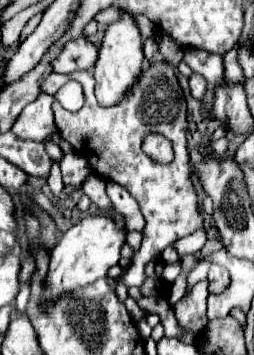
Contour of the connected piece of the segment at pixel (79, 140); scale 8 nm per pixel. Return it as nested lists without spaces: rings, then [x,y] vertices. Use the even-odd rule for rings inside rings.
[[[144,62],[144,74],[140,82],[132,88],[132,94],[114,108],[100,108],[94,98],[94,78],[92,72],[72,72],[72,74],[56,74],[52,72],[40,86],[42,92],[54,96],[54,92],[66,84],[68,80],[76,80],[84,88],[84,106],[78,112],[68,112],[60,106],[58,100],[52,104],[56,128],[72,144],[78,154],[86,154],[92,172],[106,180],[114,180],[124,186],[140,204],[146,226],[142,232],[142,246],[133,258],[128,272],[120,278],[124,286],[140,286],[144,282],[144,268],[150,260],[158,258],[166,246],[174,240],[188,236],[196,230],[204,228],[204,216],[200,210],[200,200],[196,188],[192,184],[192,164],[186,148],[186,100],[174,76],[174,70],[168,62],[148,64]],[[146,132],[158,132],[166,136],[174,146],[174,162],[162,166],[150,160],[140,144]]]

